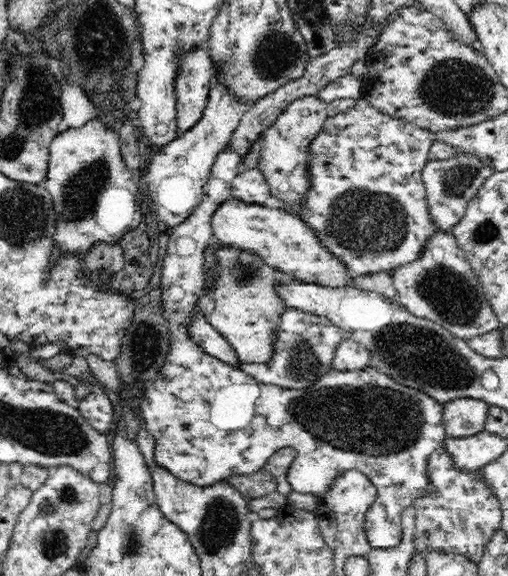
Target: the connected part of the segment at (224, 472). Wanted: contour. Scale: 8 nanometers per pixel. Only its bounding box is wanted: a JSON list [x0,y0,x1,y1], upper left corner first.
[140,149,449,549]

